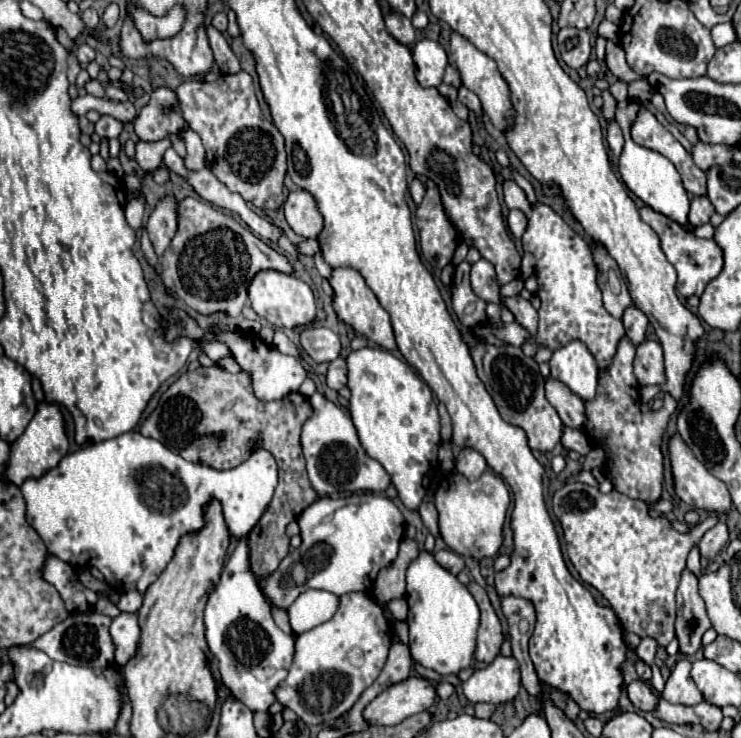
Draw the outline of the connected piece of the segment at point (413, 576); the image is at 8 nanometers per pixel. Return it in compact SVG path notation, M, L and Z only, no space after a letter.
M420 551L418 559L414 559L406 571L406 603L412 659L440 675L456 675L470 667L480 623L478 605L470 591L452 573L438 565L428 551Z

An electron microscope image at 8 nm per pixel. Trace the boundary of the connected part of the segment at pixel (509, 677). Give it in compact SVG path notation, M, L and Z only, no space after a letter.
M498 655L492 663L488 663L484 669L474 671L468 681L462 683L464 695L472 703L506 703L512 701L520 689L520 671L518 671L518 661L514 657L504 657Z

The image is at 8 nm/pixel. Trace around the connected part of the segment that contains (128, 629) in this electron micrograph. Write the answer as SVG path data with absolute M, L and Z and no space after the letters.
M120 613L116 619L112 619L110 635L116 645L116 663L126 665L126 661L136 653L140 627L136 613Z

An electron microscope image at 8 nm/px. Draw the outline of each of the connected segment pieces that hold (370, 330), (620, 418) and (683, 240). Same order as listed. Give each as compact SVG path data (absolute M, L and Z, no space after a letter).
M336 267L332 271L332 277L328 281L330 281L332 291L334 291L334 311L336 311L336 315L346 325L350 325L354 331L358 331L360 335L364 335L370 341L378 343L380 347L386 347L390 351L396 349L394 333L392 333L392 325L390 325L390 317L380 307L376 295L370 291L370 287L364 283L364 277L356 269L352 269L352 267Z
M622 337L612 363L599 372L596 397L586 401L586 433L608 453L606 475L614 489L630 499L640 499L648 505L656 503L662 493L662 451L660 441L666 423L677 410L677 401L666 393L659 411L644 410L638 399L638 381L632 373L634 343Z
M642 207L640 209L640 217L644 223L648 223L656 235L660 237L660 245L662 245L662 251L664 255L668 257L668 261L674 265L680 281L676 283L676 291L682 295L682 297L692 297L692 295L702 295L706 285L716 279L724 267L724 255L722 255L722 249L716 245L716 241L712 239L700 239L696 237L690 229L684 229L682 225L678 225L676 221L652 211L650 207Z

